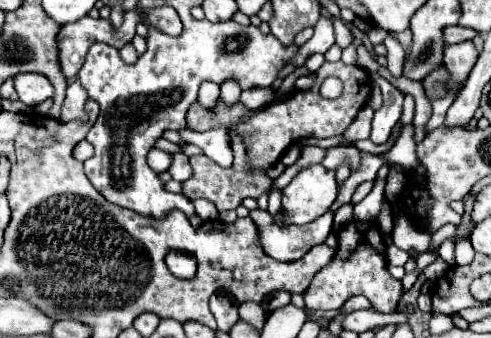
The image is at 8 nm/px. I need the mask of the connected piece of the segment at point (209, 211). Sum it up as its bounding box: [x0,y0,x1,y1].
[193,199,219,221]

